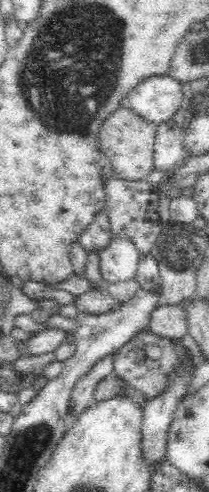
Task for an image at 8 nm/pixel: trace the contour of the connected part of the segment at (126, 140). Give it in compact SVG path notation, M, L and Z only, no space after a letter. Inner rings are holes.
M123 106L105 120L101 128L101 152L115 168L117 178L129 181L148 179L156 170L156 136L157 123L137 114L133 108Z

